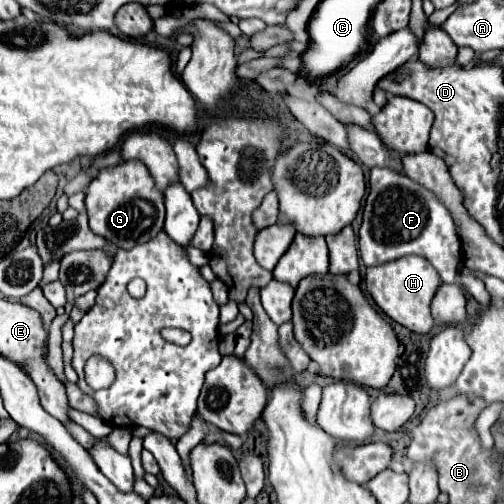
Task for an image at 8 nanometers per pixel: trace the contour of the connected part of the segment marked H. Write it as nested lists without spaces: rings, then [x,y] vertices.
[[[404,256],[394,262],[372,266],[366,270],[366,288],[374,302],[388,314],[394,322],[406,326],[412,332],[428,334],[434,326],[430,316],[430,302],[440,286],[440,276],[436,276],[432,264],[422,256]]]

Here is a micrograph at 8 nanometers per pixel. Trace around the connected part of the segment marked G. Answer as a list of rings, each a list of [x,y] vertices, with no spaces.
[[[140,160],[102,168],[88,186],[86,208],[92,232],[122,250],[152,240],[164,228],[164,196],[160,196],[150,170]]]

